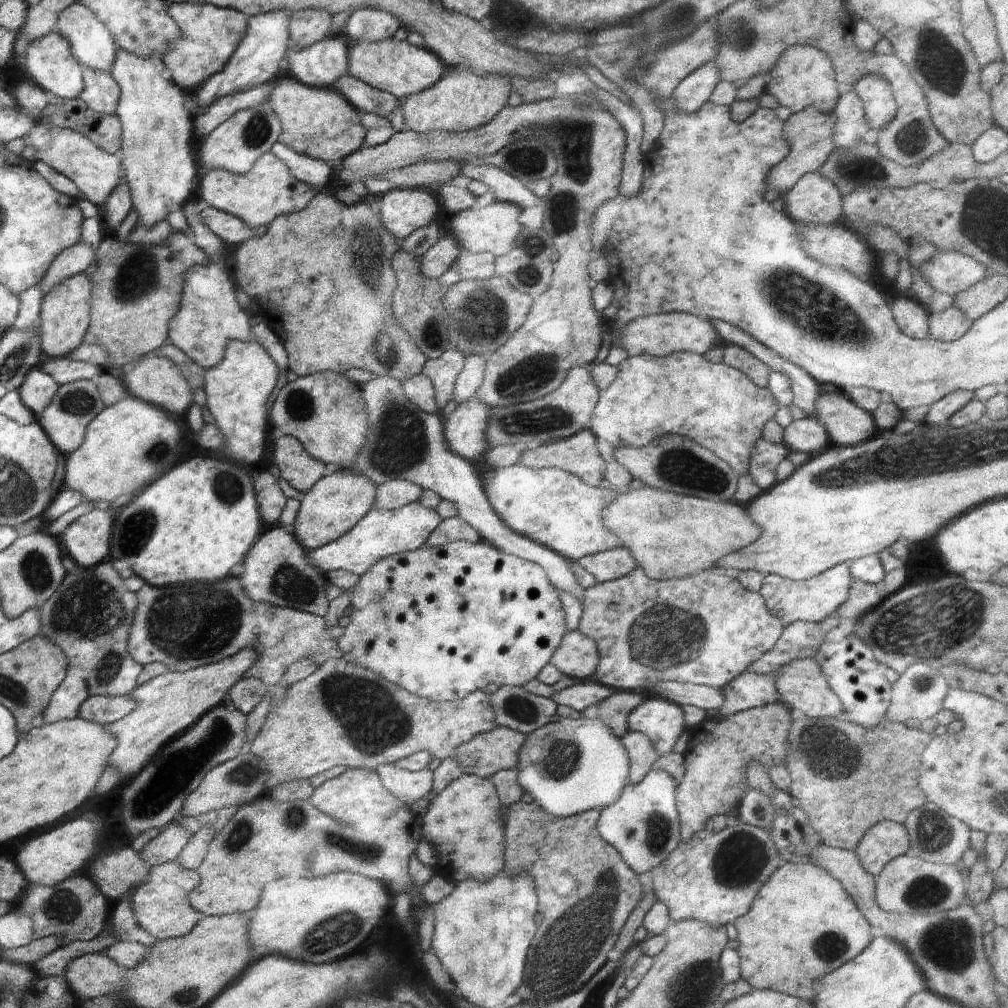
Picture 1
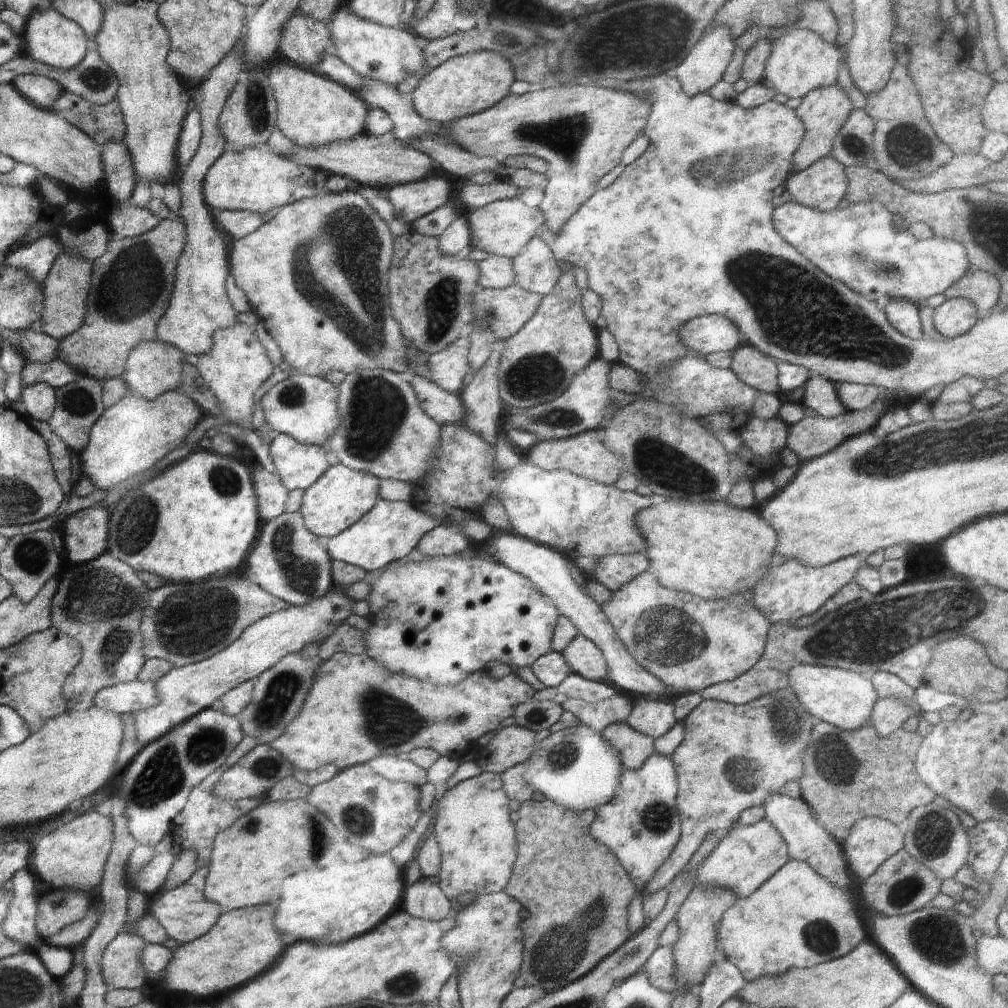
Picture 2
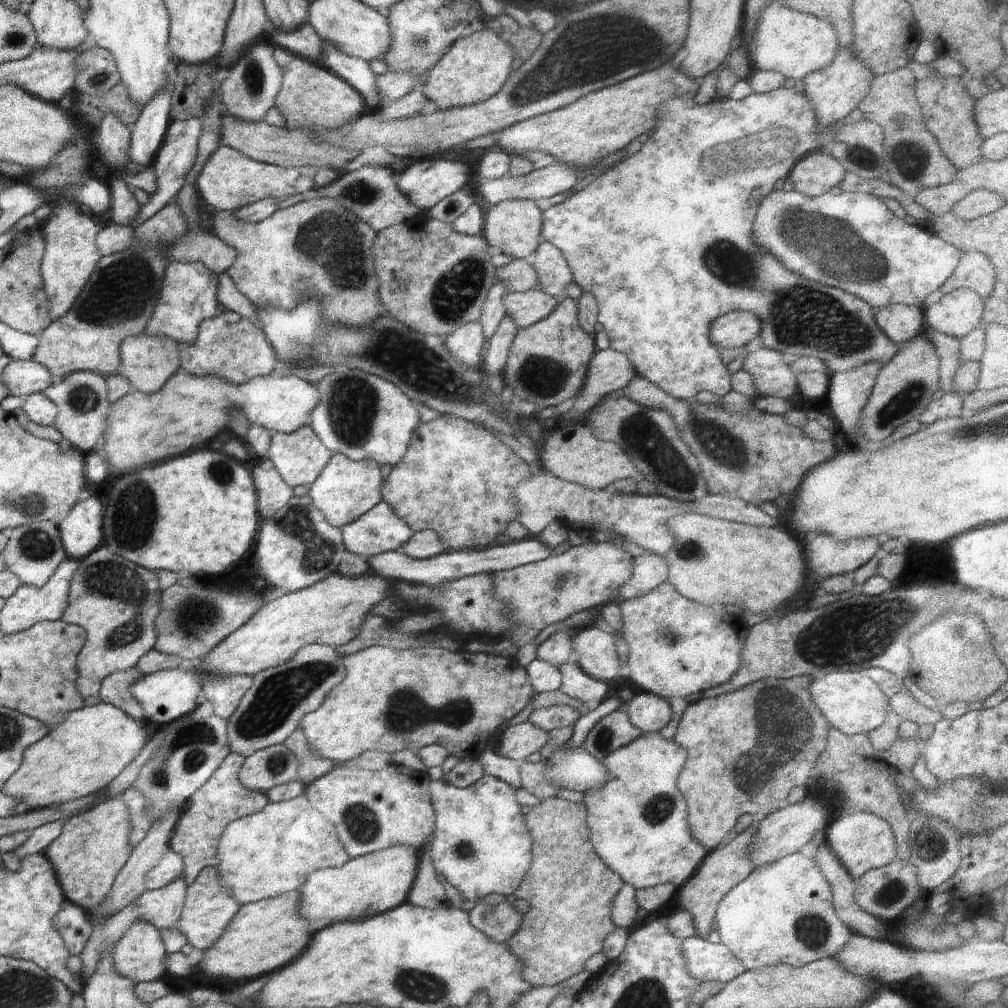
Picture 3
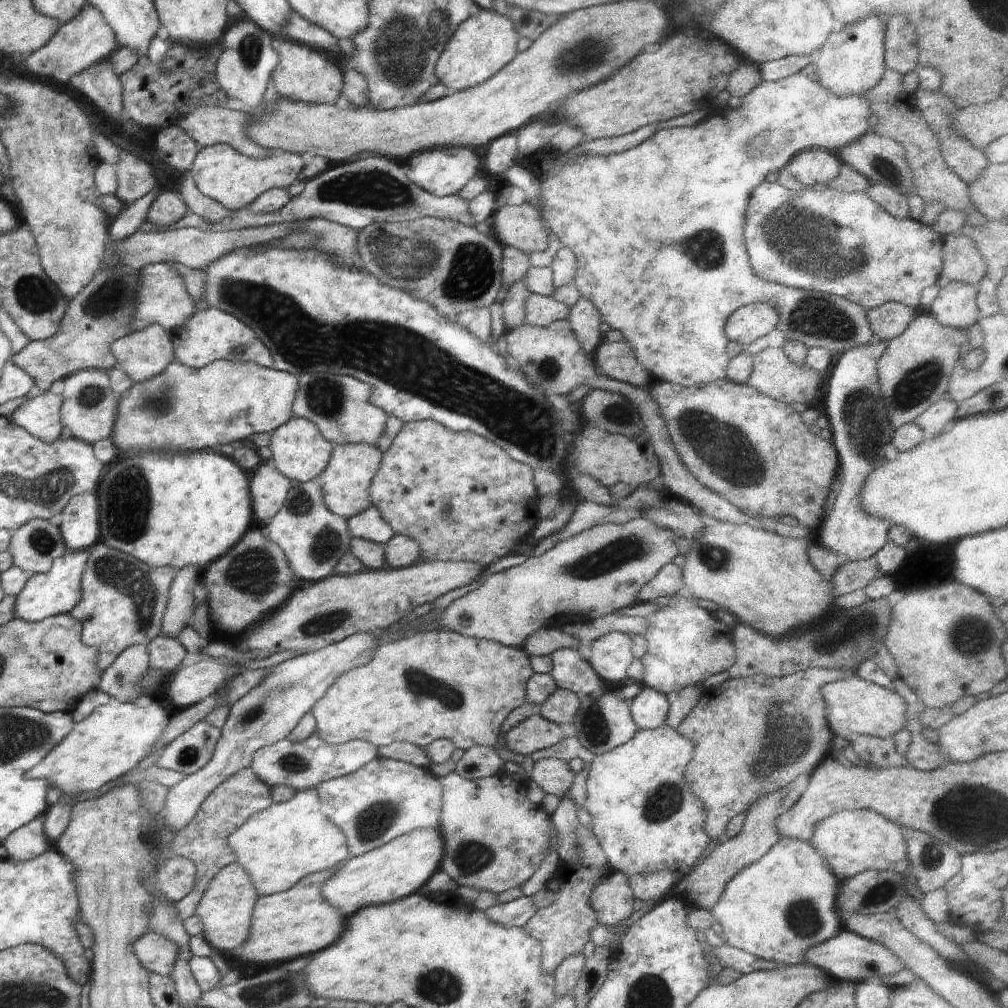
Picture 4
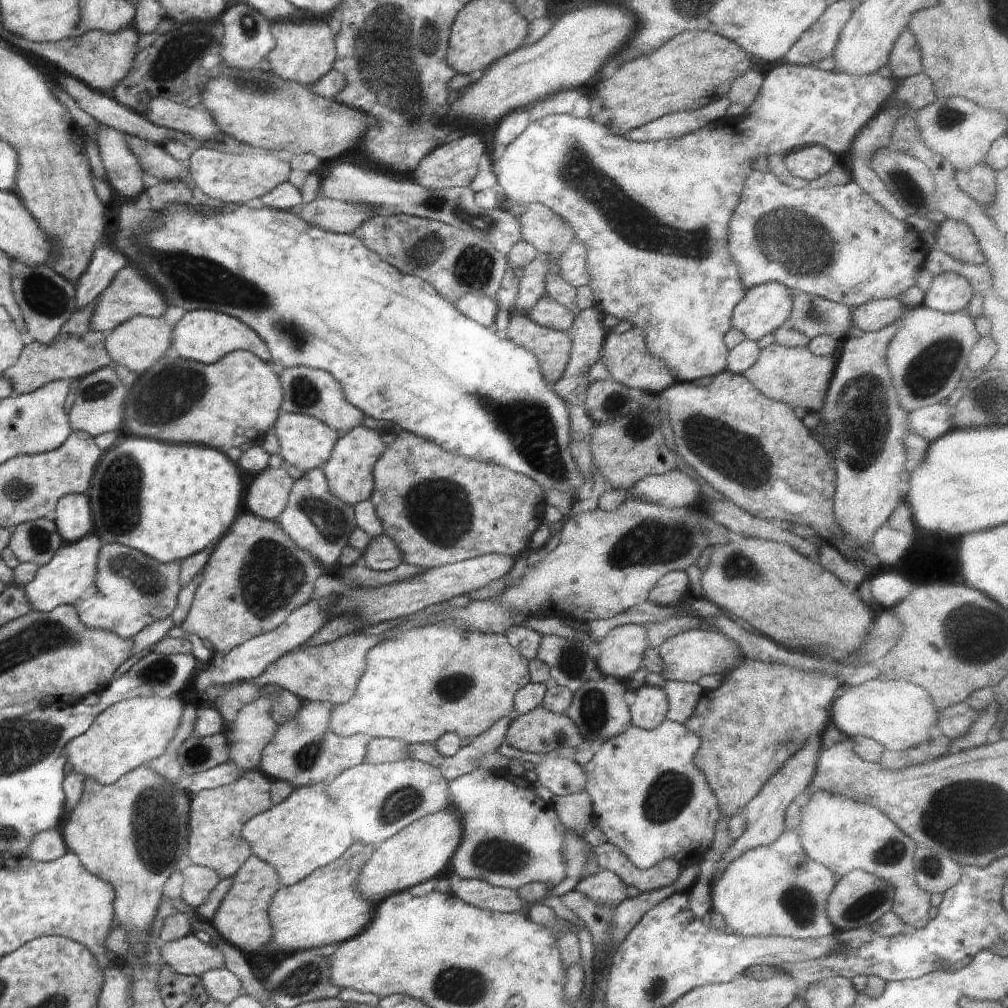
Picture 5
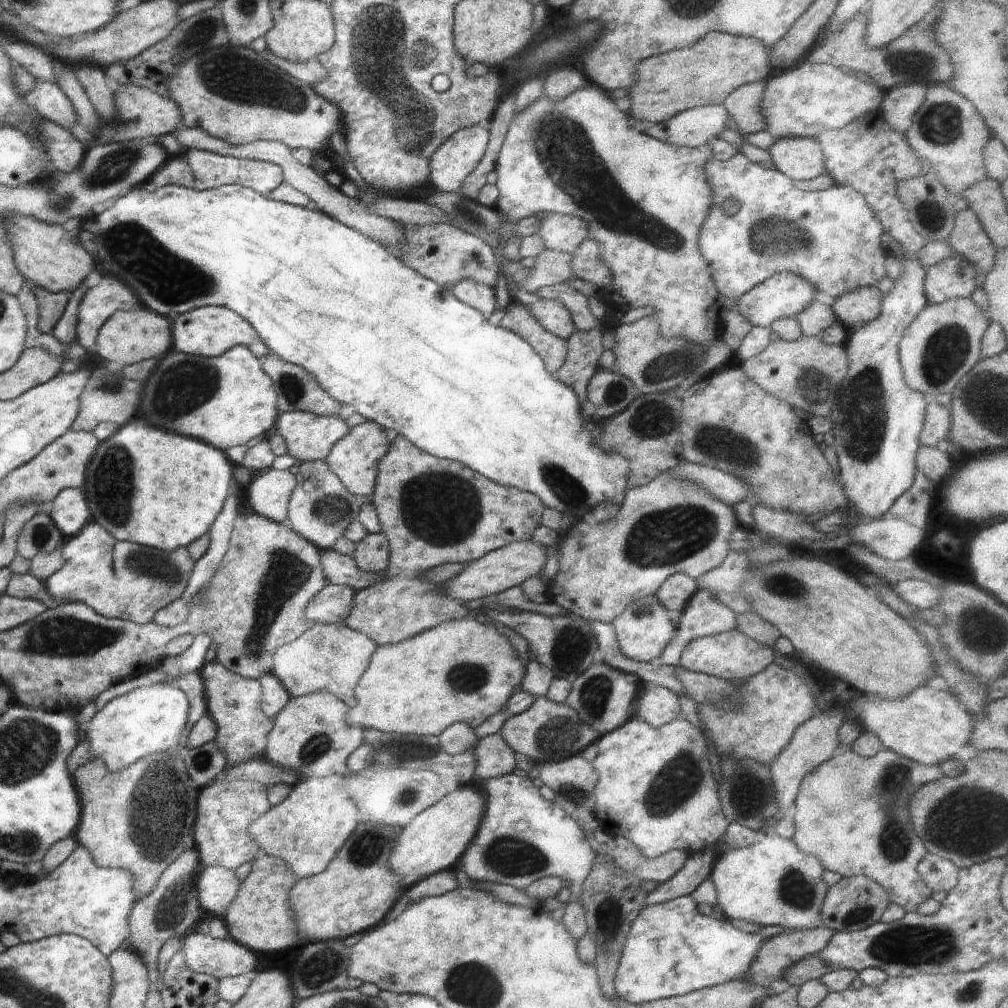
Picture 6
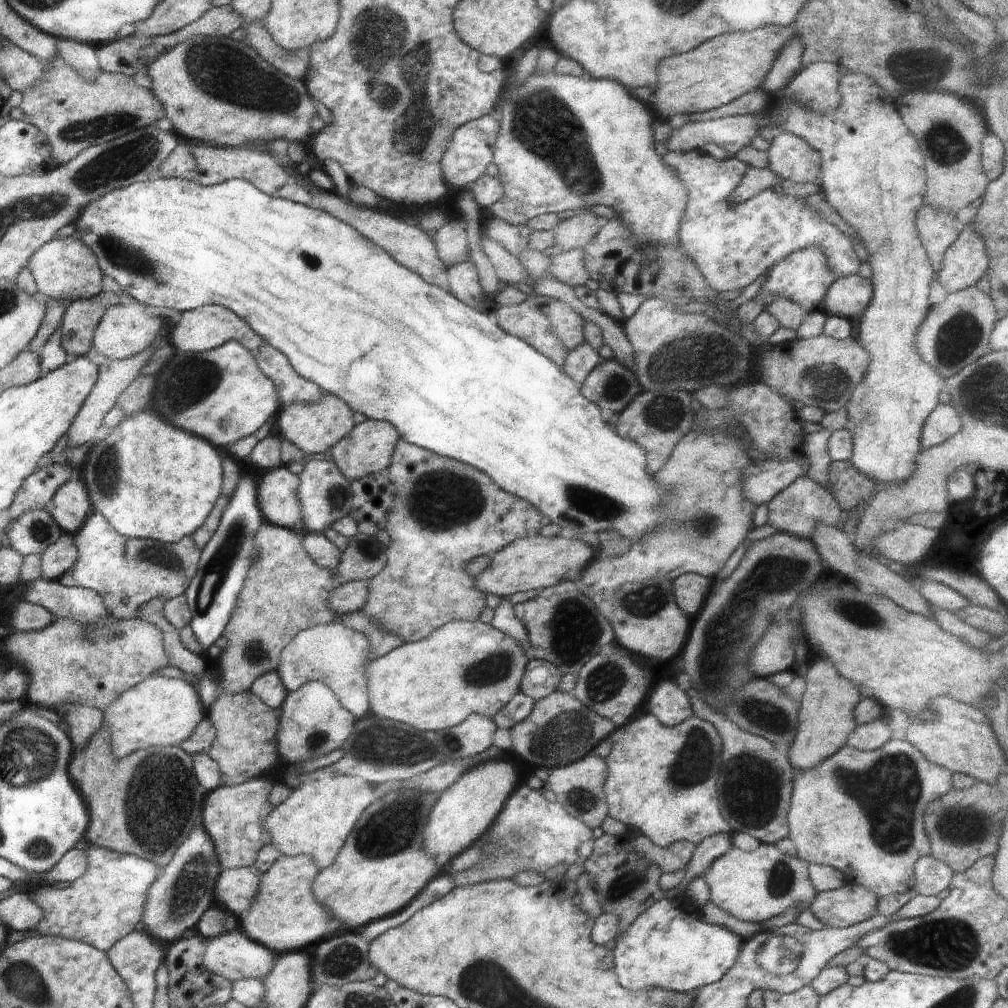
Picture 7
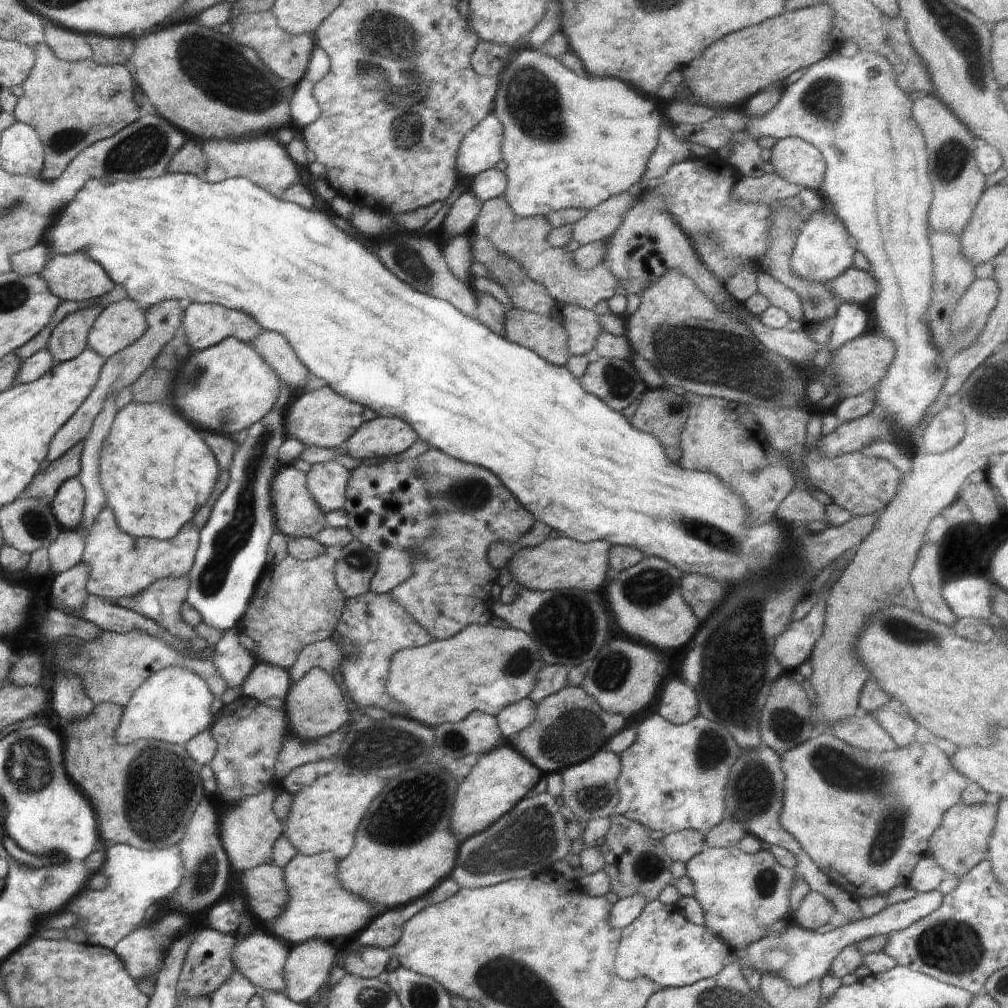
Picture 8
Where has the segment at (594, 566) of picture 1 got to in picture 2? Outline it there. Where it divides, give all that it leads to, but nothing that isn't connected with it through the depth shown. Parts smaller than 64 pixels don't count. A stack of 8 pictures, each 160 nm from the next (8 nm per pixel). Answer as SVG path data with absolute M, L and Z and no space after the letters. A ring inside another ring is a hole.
M645 553L615 554L597 558L594 579L612 592L621 589L637 576L651 570Z

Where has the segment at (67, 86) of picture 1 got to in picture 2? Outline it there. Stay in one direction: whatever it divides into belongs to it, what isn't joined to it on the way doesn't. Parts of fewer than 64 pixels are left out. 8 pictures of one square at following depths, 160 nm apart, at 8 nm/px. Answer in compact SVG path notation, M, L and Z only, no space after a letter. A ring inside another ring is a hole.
M52 6L41 12L37 11L37 8L33 10L26 19L24 35L26 44L28 44L26 55L29 60L40 61L64 70L78 66L91 47L84 29L76 21L59 13Z

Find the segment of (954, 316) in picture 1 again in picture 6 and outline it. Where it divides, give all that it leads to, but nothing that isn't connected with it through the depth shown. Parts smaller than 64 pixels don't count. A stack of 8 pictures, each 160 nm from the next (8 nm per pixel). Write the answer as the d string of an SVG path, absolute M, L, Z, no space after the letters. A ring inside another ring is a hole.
M948 257L927 268L924 292L929 303L943 303L948 299L970 297L975 291L974 267L964 258Z

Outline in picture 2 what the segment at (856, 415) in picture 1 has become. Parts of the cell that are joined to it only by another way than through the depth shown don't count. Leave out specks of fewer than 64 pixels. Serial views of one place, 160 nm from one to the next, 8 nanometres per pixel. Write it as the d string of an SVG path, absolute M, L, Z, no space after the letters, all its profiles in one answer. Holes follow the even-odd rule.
M811 374L805 382L804 395L801 401L804 407L810 407L818 415L834 418L852 408L846 408L838 398L836 384L820 375Z

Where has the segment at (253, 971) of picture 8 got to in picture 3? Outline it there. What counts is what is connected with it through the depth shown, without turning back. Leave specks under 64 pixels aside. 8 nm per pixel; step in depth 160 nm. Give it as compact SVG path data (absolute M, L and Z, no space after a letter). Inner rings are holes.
M136 921L113 946L115 971L136 983L152 982L166 972L167 953L160 931L148 921Z

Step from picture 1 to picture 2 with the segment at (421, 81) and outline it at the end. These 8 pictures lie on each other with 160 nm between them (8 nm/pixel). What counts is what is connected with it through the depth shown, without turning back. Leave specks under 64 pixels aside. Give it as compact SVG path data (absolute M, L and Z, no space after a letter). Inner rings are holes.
M338 6L327 21L327 27L330 33L332 53L364 79L382 81L396 87L402 80L415 77L418 71L423 71L424 42L417 38L409 28L382 26L354 14L354 11L346 6Z

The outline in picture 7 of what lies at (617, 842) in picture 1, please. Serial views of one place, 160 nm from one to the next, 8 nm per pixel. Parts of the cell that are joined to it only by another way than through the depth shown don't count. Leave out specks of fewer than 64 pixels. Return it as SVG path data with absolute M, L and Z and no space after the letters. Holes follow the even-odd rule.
M650 712L628 721L608 737L613 748L604 760L607 779L604 783L608 816L625 826L640 830L654 844L665 847L676 841L690 841L694 846L715 834L731 833L731 826L720 814L716 783L721 771L721 738L711 722L696 715L674 726L663 725Z

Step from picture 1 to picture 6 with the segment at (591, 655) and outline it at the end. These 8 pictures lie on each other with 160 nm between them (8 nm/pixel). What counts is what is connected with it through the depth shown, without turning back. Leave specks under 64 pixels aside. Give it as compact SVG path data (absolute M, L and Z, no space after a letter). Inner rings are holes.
M655 594L634 599L612 622L621 653L640 662L655 662L675 637L676 616L672 614Z

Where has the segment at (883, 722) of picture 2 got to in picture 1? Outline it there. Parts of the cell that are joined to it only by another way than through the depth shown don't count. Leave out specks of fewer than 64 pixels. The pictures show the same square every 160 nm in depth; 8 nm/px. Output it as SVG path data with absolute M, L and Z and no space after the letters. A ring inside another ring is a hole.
M925 663L912 664L899 675L898 682L892 685L892 702L886 712L886 719L892 722L906 723L908 720L934 718L942 710L942 700L946 696L946 680L938 674L934 666Z

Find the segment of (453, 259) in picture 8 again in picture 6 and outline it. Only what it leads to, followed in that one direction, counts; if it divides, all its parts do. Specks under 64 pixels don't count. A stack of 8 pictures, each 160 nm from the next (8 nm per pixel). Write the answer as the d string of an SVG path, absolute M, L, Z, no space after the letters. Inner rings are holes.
M466 279L454 285L452 290L457 299L481 312L487 319L498 308L493 287Z

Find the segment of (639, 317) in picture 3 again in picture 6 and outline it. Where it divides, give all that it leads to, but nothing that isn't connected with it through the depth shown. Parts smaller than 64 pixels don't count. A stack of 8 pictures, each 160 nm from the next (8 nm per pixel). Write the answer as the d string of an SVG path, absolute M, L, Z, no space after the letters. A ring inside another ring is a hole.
M805 61L802 66L794 66L778 76L766 80L765 91L761 100L761 113L765 120L765 130L776 139L782 137L808 137L815 138L822 131L835 131L867 115L870 111L878 110L886 90L881 89L871 80L866 82L858 76L844 74L838 67L826 63L811 63ZM588 84L588 86L577 88L577 90L578 92L570 92L557 101L541 96L530 106L515 114L506 137L503 139L495 166L498 175L495 185L499 190L496 209L504 213L511 223L513 221L518 222L526 217L536 217L536 214L546 211L582 218L589 226L589 230L593 234L592 238L601 244L601 262L611 272L611 284L608 287L600 288L598 293L603 304L607 308L624 311L634 309L636 306L652 306L652 308L658 310L658 322L662 322L662 336L666 336L666 338L672 338L672 336L688 338L688 341L700 343L701 347L709 348L711 341L718 338L717 335L720 334L723 317L734 308L734 302L718 292L715 281L711 277L709 264L698 252L699 230L703 226L703 220L713 203L713 188L710 188L707 176L703 171L703 164L707 163L708 159L713 158L711 151L713 142L703 144L700 148L695 149L666 144L650 135L646 136L642 132L632 130L631 124L628 124L628 116L614 106L614 102L606 96L606 92L602 88ZM814 299L796 316L796 320L804 337L816 337L820 336L825 328L831 327L837 316L830 305Z

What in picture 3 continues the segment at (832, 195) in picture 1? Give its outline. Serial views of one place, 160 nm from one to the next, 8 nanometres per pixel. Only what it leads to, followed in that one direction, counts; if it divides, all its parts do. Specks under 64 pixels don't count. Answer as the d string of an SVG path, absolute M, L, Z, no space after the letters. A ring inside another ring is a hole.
M820 150L800 158L788 177L796 191L815 197L838 186L845 177L845 170L827 150Z

